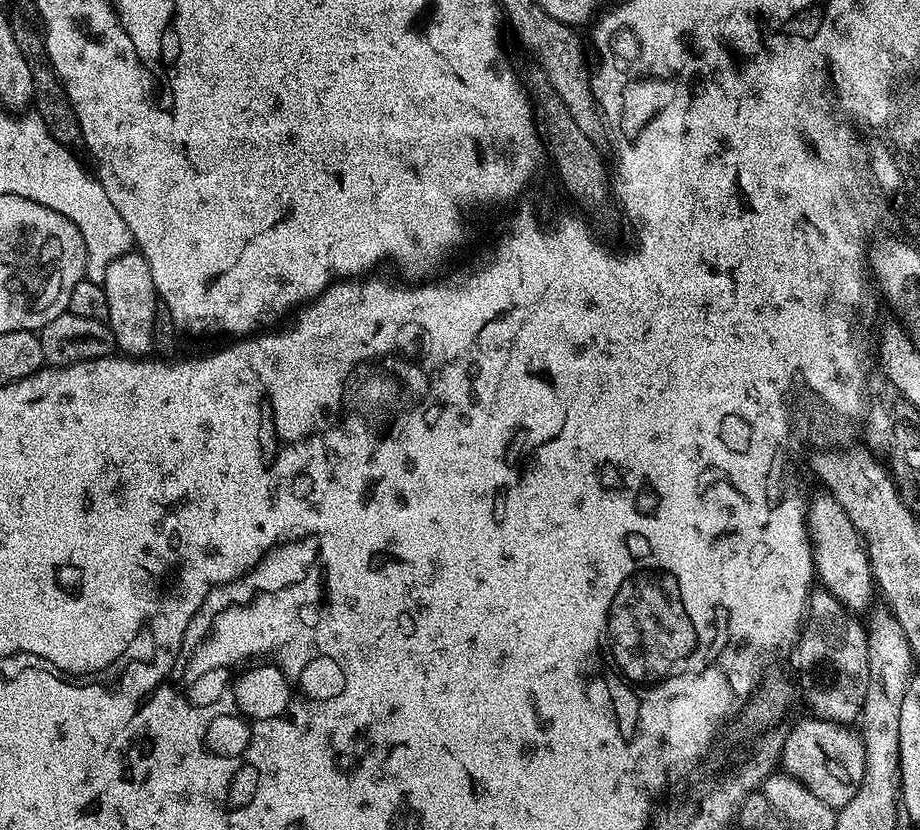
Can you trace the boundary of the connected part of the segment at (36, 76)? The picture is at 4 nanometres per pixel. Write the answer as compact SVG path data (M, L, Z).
M31 3L16 4L8 12L8 24L12 27L14 42L18 42L18 50L22 50L22 58L30 66L30 74L34 82L34 112L42 118L46 130L59 144L76 146L81 143L80 127L78 126L78 114L74 114L74 106L70 106L70 98L64 92L64 85L57 78L48 62L48 55L44 49L44 38L38 27L37 17Z

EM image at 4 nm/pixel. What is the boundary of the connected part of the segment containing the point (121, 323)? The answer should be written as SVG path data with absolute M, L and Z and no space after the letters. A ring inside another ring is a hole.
M136 250L119 256L117 260L108 264L103 285L106 290L106 302L112 300L106 323L114 334L116 348L123 355L133 358L147 355L150 346L153 347L154 344L152 330L158 311L156 287L147 261Z

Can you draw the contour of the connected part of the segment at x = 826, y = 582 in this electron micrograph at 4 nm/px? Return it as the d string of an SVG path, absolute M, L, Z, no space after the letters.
M829 501L822 512L822 526L826 531L817 534L814 542L815 575L822 588L828 591L849 613L860 614L872 604L877 595L876 581L872 579L872 563L860 531L850 522L846 510L836 501Z

